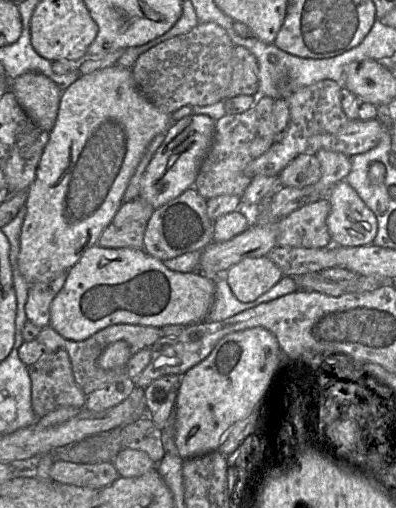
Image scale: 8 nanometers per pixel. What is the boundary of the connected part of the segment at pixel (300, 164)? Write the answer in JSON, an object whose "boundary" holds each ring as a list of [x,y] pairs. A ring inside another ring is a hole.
{"boundary":[[[301,154],[295,157],[278,176],[283,186],[302,188],[315,184],[321,178],[321,165],[315,154]]]}

